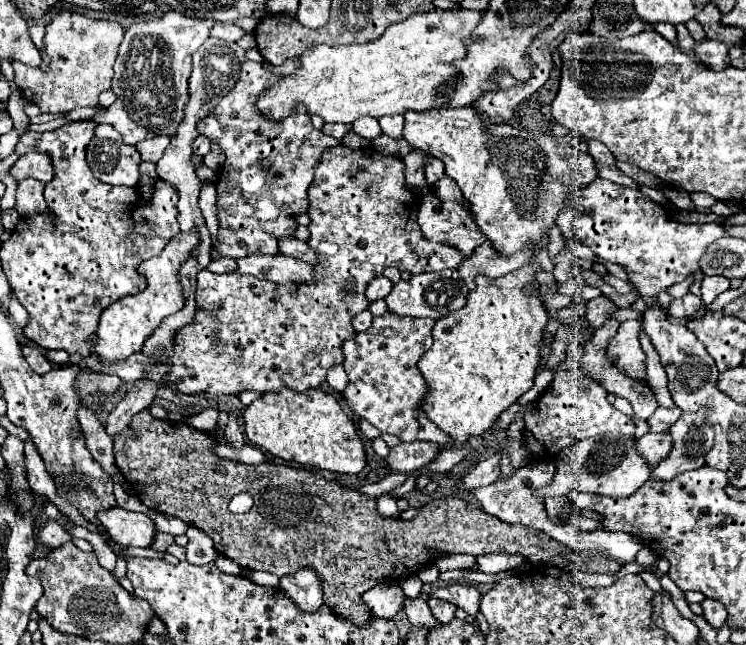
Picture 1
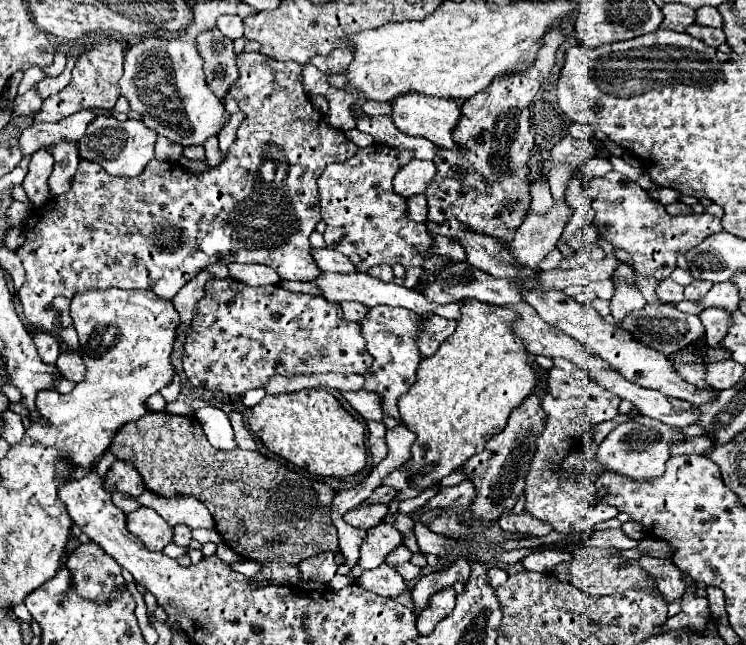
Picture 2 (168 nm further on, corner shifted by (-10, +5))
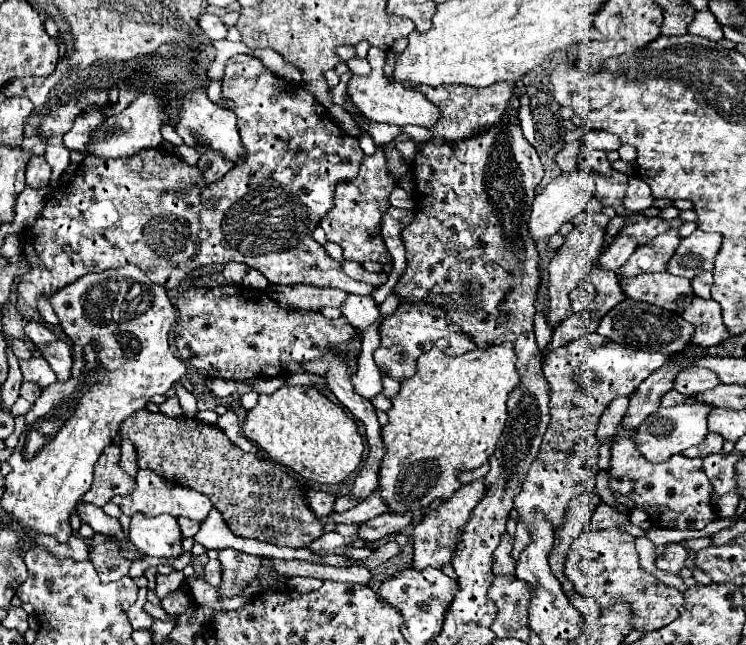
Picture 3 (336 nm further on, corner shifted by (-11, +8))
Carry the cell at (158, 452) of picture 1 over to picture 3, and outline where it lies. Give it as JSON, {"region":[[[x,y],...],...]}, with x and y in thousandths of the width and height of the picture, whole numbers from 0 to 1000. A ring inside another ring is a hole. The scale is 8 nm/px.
{"region":[[[186,634],[176,647],[170,647],[170,653],[165,653],[160,671],[170,674],[170,681],[181,690],[186,727],[208,727],[210,736],[216,736],[229,749],[256,755],[277,767],[286,786],[294,789],[294,795],[299,798],[310,826],[320,833],[336,833],[374,848],[412,848],[436,826],[433,808],[422,802],[420,789],[412,783],[412,761],[406,758],[406,752],[393,740],[387,740],[385,733],[374,730],[369,715],[347,712],[345,705],[328,702],[326,696],[312,690],[291,659],[277,659],[267,650],[251,650],[251,647],[232,650],[232,647],[221,647],[218,640],[202,640],[197,634]]]}

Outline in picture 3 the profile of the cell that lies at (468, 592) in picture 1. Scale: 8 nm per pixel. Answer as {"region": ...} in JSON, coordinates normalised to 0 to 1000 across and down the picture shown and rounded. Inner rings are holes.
{"region":[[[647,743],[634,746],[629,752],[621,752],[615,761],[610,761],[605,777],[597,777],[586,792],[570,798],[567,808],[554,817],[551,829],[556,836],[556,864],[554,864],[556,882],[570,882],[570,879],[588,879],[591,882],[607,870],[615,833],[618,833],[618,820],[631,805],[631,792],[637,789],[637,783],[645,777],[647,767],[650,767]]]}

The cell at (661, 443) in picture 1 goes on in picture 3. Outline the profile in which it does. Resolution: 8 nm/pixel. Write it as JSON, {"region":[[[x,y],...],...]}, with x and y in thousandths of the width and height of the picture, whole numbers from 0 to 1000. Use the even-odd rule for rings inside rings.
{"region":[[[948,671],[942,687],[921,696],[916,705],[918,709],[948,709],[953,702],[966,702],[966,693],[969,693],[969,678],[961,671]]]}

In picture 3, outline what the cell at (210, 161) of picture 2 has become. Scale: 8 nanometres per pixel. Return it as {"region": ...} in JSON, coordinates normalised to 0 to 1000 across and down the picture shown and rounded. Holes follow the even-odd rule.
{"region":[[[272,237],[264,259],[272,265],[277,281],[291,281],[312,259],[312,250],[304,250],[304,243],[294,243],[294,237]]]}

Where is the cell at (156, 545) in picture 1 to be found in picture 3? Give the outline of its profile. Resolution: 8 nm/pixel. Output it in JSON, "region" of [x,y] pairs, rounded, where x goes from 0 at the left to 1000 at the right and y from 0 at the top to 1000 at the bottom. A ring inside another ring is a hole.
{"region":[[[237,802],[237,808],[240,808],[240,817],[243,817],[245,833],[251,833],[251,836],[261,833],[261,826],[267,823],[267,811],[264,811],[264,808],[259,808],[259,805],[251,805],[251,802]]]}

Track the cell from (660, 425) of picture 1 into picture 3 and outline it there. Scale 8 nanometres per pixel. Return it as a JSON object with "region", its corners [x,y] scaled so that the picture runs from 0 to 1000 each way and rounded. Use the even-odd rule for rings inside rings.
{"region":[[[899,603],[897,609],[891,609],[891,612],[889,612],[886,628],[889,628],[889,631],[899,631],[899,628],[910,628],[910,625],[916,625],[916,622],[921,622],[921,612],[916,612],[916,609],[910,609],[910,606]]]}

